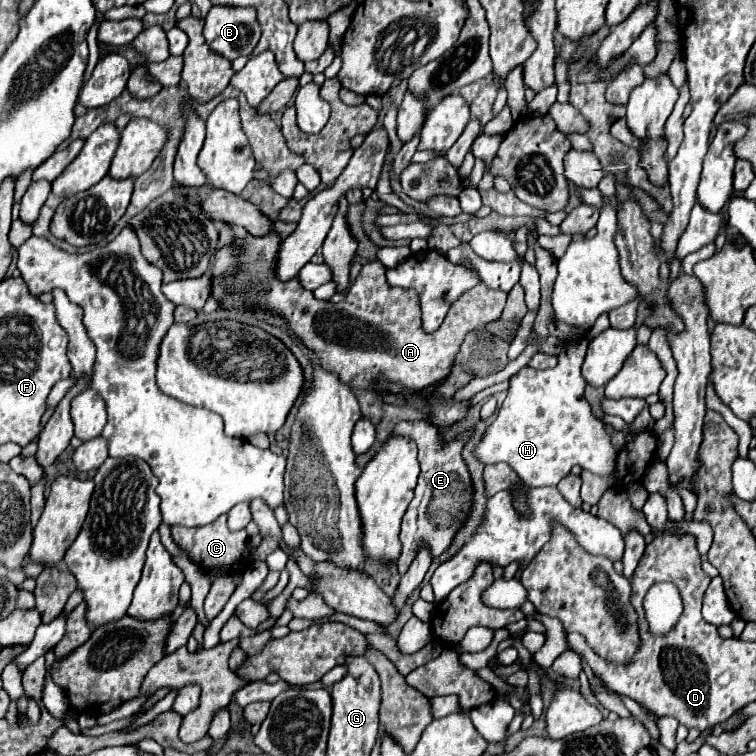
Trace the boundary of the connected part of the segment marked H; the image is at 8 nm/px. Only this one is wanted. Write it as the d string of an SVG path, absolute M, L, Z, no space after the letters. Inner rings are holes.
M586 337L564 343L554 369L540 371L524 367L510 379L508 397L474 449L480 463L508 463L528 487L558 485L574 465L580 465L594 475L610 475L614 471L616 449L612 447L604 425L592 415L590 405L584 399L586 381L580 367L588 345Z

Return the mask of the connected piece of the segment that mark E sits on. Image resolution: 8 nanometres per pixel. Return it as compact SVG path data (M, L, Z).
M402 421L394 427L392 435L414 439L414 443L418 445L418 461L420 461L416 495L402 519L402 531L400 531L402 553L400 559L396 561L398 573L406 573L422 541L426 541L430 545L432 555L438 557L442 551L448 549L454 533L462 527L462 523L468 517L470 501L472 501L472 483L470 483L468 467L460 455L468 435L460 435L452 443L442 443L438 441L438 431L430 427L430 423L426 421Z

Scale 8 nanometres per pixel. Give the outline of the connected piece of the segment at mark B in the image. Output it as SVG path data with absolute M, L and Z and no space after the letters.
M214 5L204 21L204 37L212 51L230 61L240 55L252 55L260 39L256 9Z

